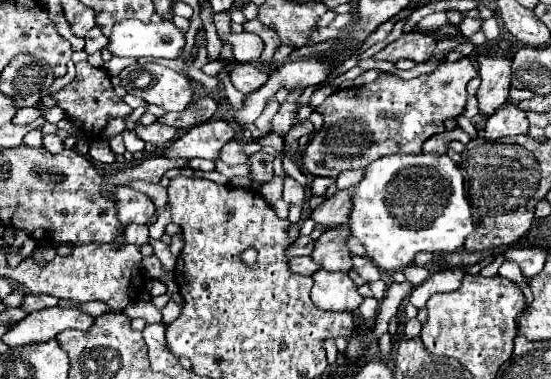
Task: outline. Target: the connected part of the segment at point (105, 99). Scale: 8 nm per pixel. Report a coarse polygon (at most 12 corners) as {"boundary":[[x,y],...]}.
{"boundary":[[89,62],[53,94],[83,132],[101,136],[111,118],[131,114],[109,74]]}

